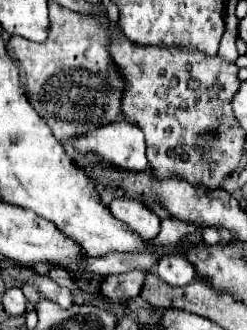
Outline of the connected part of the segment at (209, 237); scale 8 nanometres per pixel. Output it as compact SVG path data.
M203 229L203 239L207 245L215 245L215 243L229 243L231 235L227 231L221 231L221 229Z

